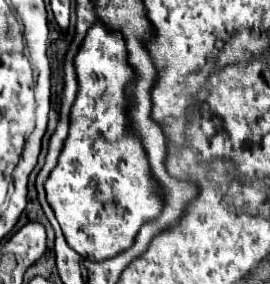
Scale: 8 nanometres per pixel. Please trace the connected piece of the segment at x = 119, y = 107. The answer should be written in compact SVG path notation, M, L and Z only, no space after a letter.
M98 18L78 48L74 68L78 78L78 100L74 100L70 112L70 134L58 156L58 164L50 172L44 188L48 204L52 206L56 220L62 226L68 246L76 250L82 258L102 262L114 258L116 254L128 250L134 244L142 224L156 220L162 214L164 198L160 182L150 170L148 154L142 146L142 140L134 134L132 120L128 116L128 108L134 106L134 100L126 94L126 88L128 84L136 82L136 72L128 64L128 48L124 34L108 28Z

